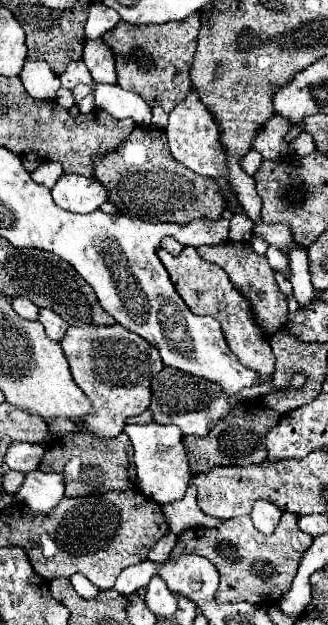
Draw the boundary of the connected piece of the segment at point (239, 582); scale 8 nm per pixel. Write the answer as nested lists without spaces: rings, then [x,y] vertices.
[[[284,512],[280,524],[270,536],[258,532],[248,516],[226,520],[218,528],[186,530],[180,534],[172,556],[178,556],[178,552],[196,552],[216,564],[220,572],[220,588],[216,592],[218,600],[272,606],[290,590],[300,558],[310,548],[310,544],[312,538],[298,528],[298,514]]]

